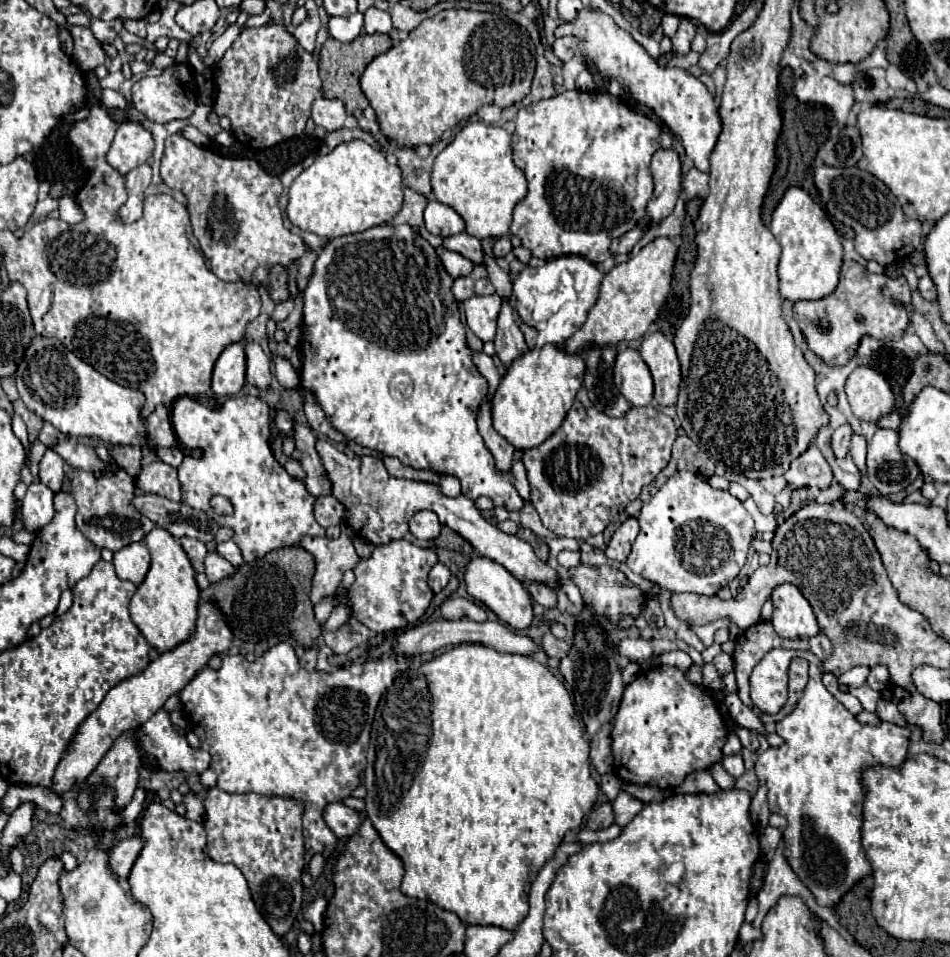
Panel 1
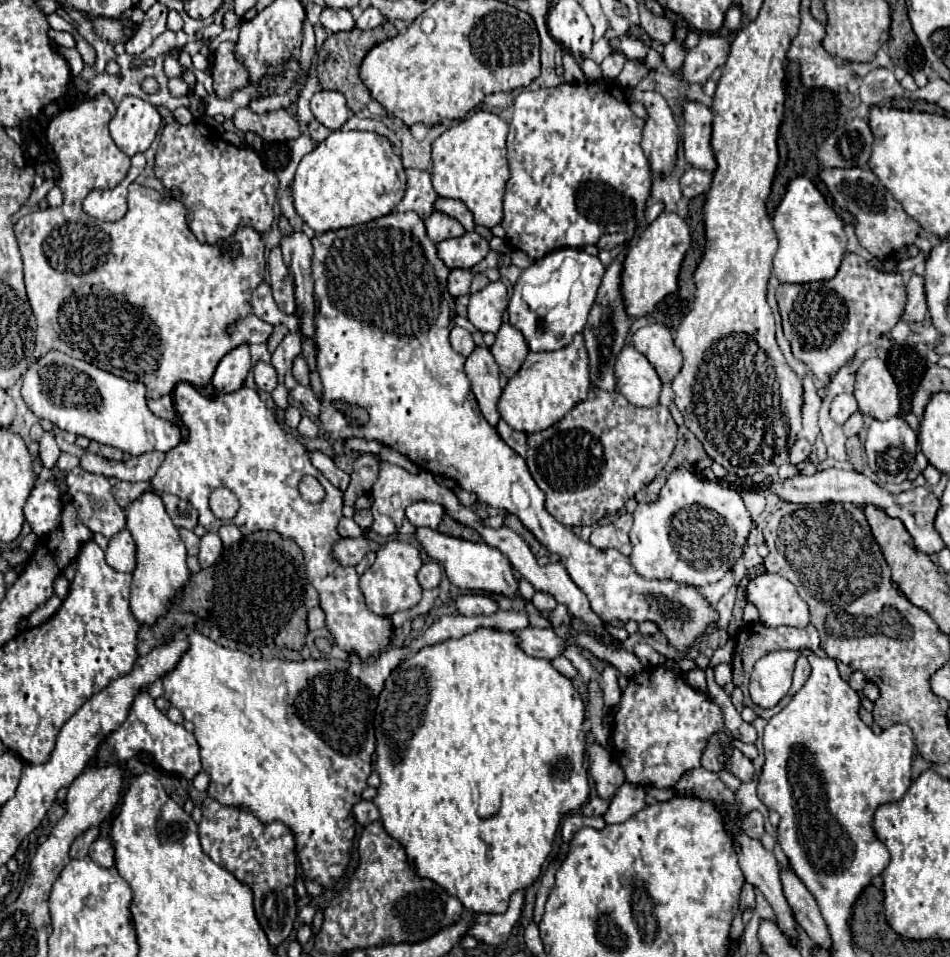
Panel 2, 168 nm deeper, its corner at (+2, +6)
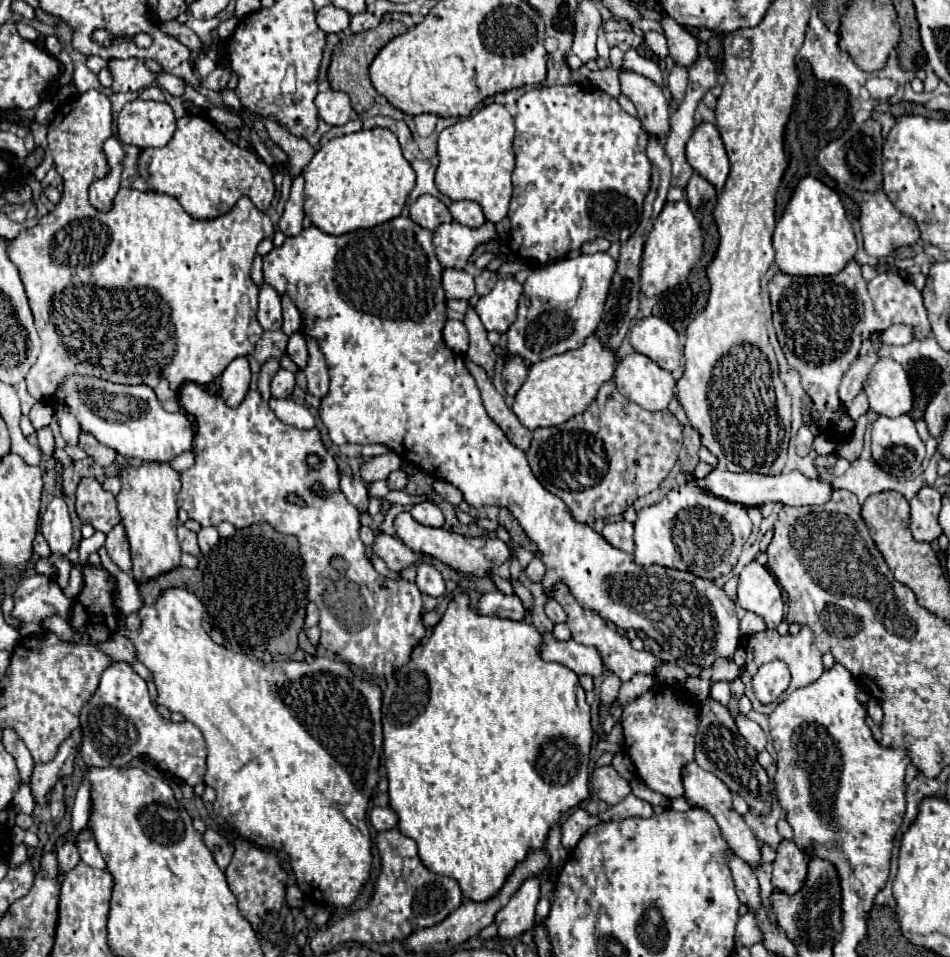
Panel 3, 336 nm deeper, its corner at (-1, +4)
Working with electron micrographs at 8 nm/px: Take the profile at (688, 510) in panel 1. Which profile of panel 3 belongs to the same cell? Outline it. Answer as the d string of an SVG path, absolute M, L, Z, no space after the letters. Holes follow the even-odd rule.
M685 483L683 487L669 491L657 505L641 509L637 513L637 521L634 523L633 556L639 565L663 565L671 569L689 571L703 579L717 579L721 575L731 573L741 555L741 547L749 535L751 535L751 521L747 517L745 507L715 497L691 483Z

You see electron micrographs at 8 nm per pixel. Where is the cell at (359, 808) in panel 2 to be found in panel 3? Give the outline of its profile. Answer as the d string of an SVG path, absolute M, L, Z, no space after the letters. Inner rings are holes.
M375 807L369 815L371 819L371 825L377 829L377 831L387 831L387 829L395 829L397 827L397 813L389 807Z

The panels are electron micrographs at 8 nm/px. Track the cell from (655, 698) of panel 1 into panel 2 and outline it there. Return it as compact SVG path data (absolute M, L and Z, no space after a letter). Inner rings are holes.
M658 665L636 673L622 691L612 727L612 757L630 783L674 787L688 769L700 767L710 735L724 729L722 711L706 693L692 689L680 671Z

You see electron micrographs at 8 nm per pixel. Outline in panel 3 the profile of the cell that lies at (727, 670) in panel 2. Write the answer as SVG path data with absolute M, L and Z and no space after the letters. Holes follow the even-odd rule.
M727 681L713 683L713 687L711 687L711 699L715 699L717 703L721 703L721 705L725 705L725 707L727 707L727 703L729 703L729 699L731 699L729 683L727 683Z

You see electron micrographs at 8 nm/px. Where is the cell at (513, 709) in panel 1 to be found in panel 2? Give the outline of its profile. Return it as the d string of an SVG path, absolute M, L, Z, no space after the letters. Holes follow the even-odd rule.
M476 629L460 639L450 639L446 643L424 647L416 655L402 661L386 681L378 697L378 707L374 715L376 729L376 773L380 775L378 795L372 803L380 811L380 823L406 849L408 863L414 871L438 883L446 893L460 899L460 903L474 913L504 913L510 901L510 895L522 889L528 889L540 875L544 861L548 859L558 831L560 821L580 809L590 795L589 776L584 769L584 749L586 735L582 733L584 721L584 703L578 691L572 687L570 679L558 673L548 659L536 659L518 649L514 633L502 633L494 629ZM486 821L498 821L496 829L484 827Z

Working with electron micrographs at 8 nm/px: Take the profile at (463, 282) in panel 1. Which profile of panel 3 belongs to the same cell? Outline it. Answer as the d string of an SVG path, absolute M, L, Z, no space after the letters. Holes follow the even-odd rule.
M443 269L443 289L447 299L469 301L475 295L475 281L469 273L459 269Z

